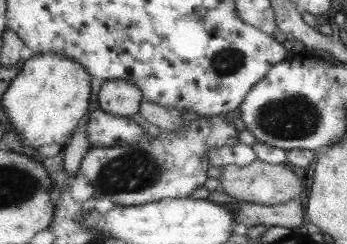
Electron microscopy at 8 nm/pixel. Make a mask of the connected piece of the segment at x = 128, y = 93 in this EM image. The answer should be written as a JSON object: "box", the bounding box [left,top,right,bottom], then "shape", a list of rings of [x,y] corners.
{"box":[99,79,142,117],"shape":[[[104,79],[99,88],[99,109],[115,116],[129,117],[141,108],[142,90],[131,81]]]}

